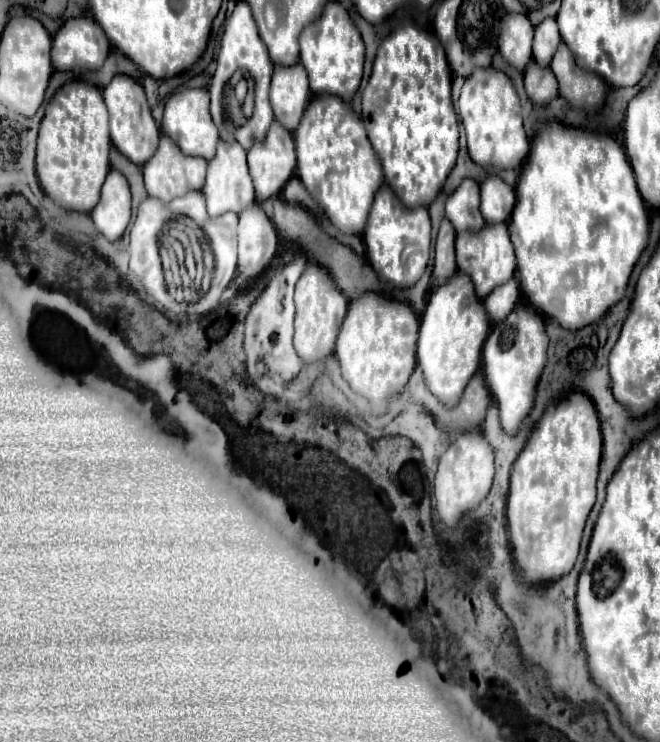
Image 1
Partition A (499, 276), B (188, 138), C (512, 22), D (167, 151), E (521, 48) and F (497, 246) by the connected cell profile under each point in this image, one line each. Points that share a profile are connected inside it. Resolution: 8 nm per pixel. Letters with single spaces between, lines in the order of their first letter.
A F
B
C E
D

